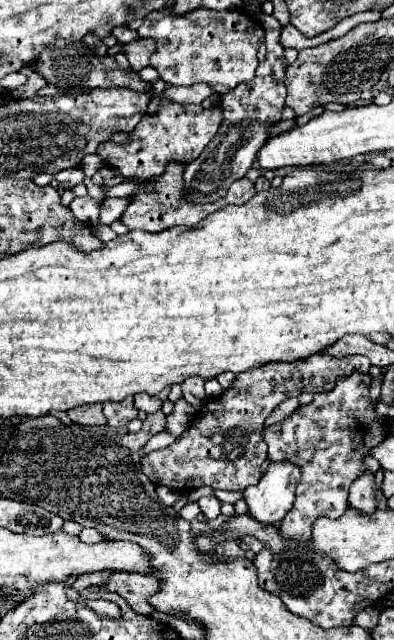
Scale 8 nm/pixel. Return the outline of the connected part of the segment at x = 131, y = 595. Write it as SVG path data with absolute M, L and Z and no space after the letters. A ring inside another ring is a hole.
M114 572L106 582L106 590L120 594L128 606L138 614L152 614L154 608L148 604L148 596L158 590L158 578L152 574L134 574L134 572Z

